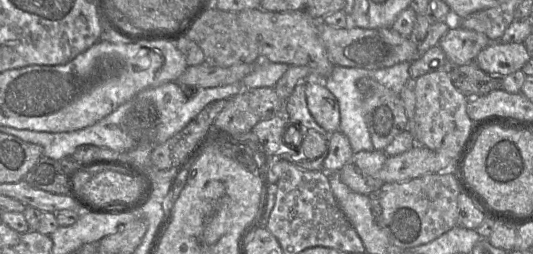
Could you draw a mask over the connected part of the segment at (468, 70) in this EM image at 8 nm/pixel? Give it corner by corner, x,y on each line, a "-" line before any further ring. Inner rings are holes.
475,61
462,66
449,66
448,70
453,85
467,99
502,89
502,79
505,77
483,71

